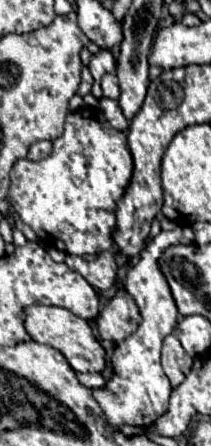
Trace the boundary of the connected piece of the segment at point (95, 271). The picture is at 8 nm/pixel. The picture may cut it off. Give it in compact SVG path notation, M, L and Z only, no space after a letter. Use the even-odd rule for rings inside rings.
M104 251L104 253L98 253L98 259L94 261L84 261L82 257L72 257L72 255L66 255L66 261L64 261L72 271L78 271L92 287L96 287L98 291L106 291L114 285L116 281L116 261L114 261L114 253L112 251Z

